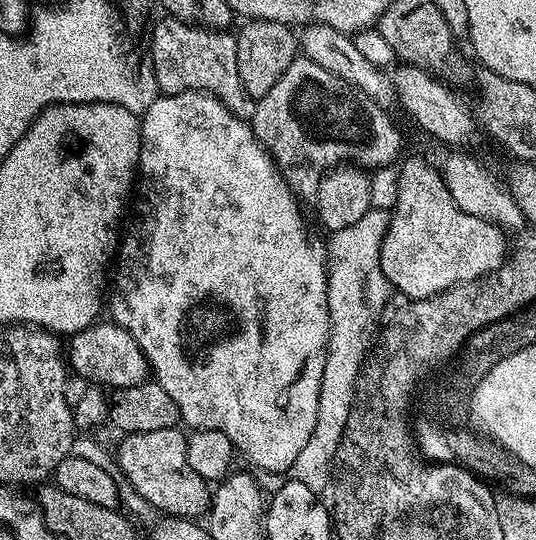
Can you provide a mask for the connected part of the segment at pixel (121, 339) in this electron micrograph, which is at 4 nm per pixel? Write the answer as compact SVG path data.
M94 321L90 327L76 331L67 339L67 363L72 374L81 375L94 384L102 383L108 389L134 387L146 382L151 372L147 357L129 331L112 321Z

